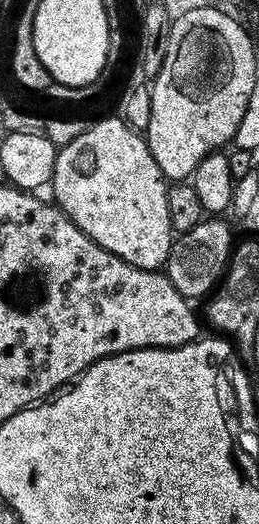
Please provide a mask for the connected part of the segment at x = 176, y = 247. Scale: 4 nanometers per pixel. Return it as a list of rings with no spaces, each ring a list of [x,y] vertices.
[[[208,216],[189,232],[173,239],[171,250],[164,265],[164,273],[180,295],[189,300],[207,297],[219,285],[228,259],[234,248],[234,237],[229,224],[220,216]]]

